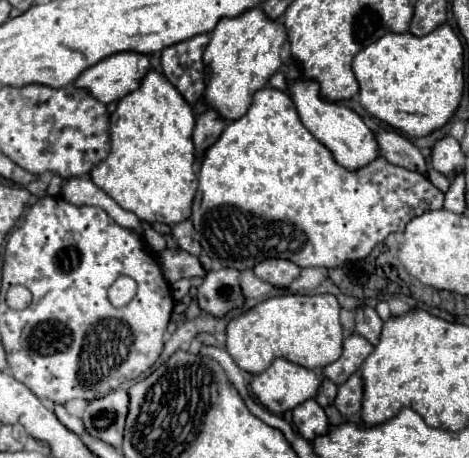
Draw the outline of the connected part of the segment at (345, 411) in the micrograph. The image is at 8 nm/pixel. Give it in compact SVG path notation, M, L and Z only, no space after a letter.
M352 375L346 383L338 387L338 395L334 401L336 409L342 417L352 417L362 409L362 379L360 375Z

